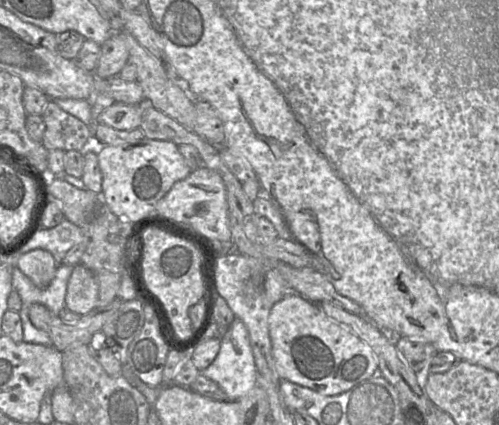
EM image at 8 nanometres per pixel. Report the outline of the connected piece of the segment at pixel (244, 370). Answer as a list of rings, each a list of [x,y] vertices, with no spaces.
[[[236,318],[220,340],[220,350],[214,361],[200,374],[214,381],[227,397],[227,401],[238,400],[257,385],[257,370],[250,345],[248,331],[243,322]]]

